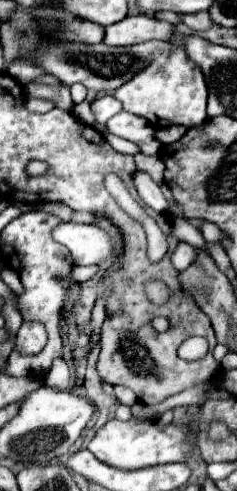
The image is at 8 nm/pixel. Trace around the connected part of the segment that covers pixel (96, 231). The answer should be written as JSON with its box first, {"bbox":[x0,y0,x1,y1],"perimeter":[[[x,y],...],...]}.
{"bbox":[52,222,112,266],"perimeter":[[[60,222],[52,230],[52,238],[64,244],[70,250],[74,264],[80,266],[98,264],[112,254],[110,236],[94,224]]]}

